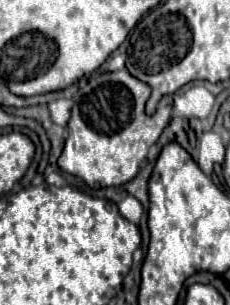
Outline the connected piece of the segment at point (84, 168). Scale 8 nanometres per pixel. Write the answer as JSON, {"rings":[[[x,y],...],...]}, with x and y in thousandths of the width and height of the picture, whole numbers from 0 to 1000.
{"rings":[[[552,230],[517,236],[439,236],[343,262],[343,295],[317,321],[309,393],[291,407],[291,459],[274,505],[257,511],[257,551],[326,570],[370,590],[396,616],[526,610],[578,590],[604,564],[604,544],[639,518],[639,492],[691,459],[700,433],[743,393],[752,321],[709,315],[683,374],[630,374],[630,334],[657,308],[657,289],[613,262],[587,262]]]}

